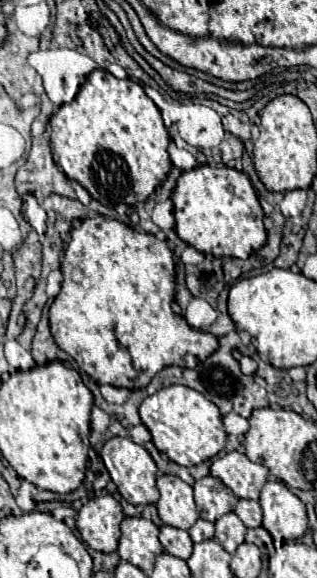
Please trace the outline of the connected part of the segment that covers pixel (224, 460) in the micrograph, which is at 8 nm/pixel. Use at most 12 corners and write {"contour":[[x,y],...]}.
{"contour":[[231,451],[211,463],[237,497],[259,499],[269,469]]}

